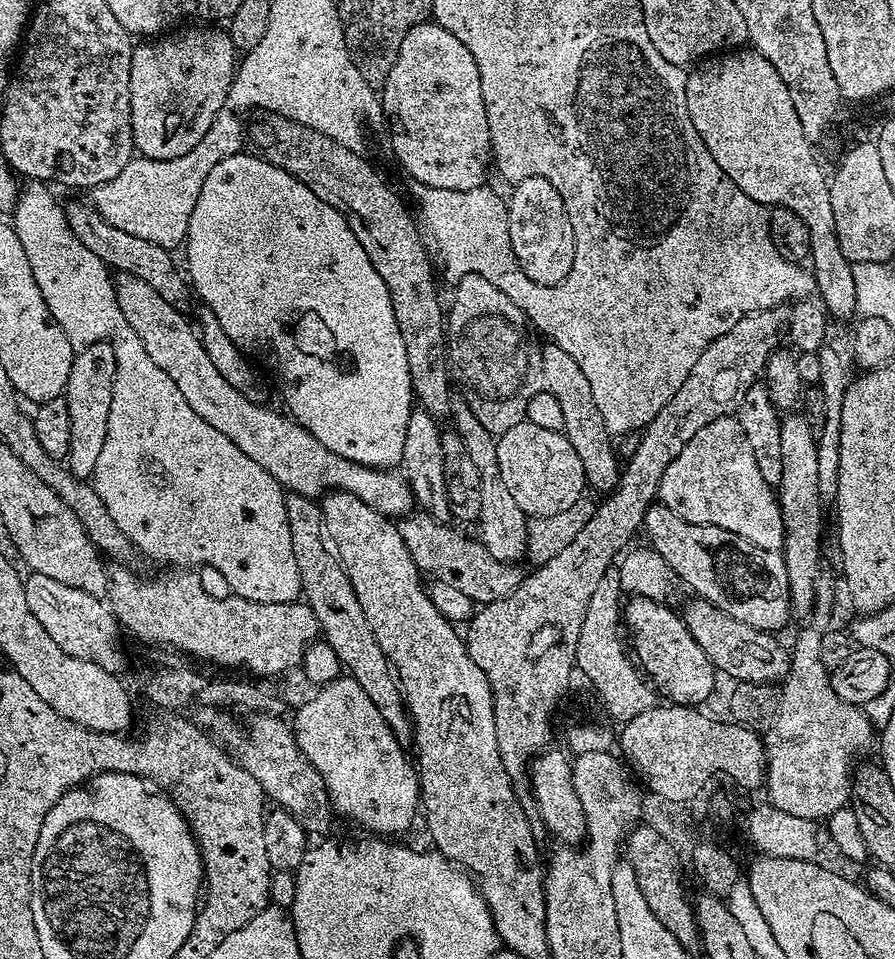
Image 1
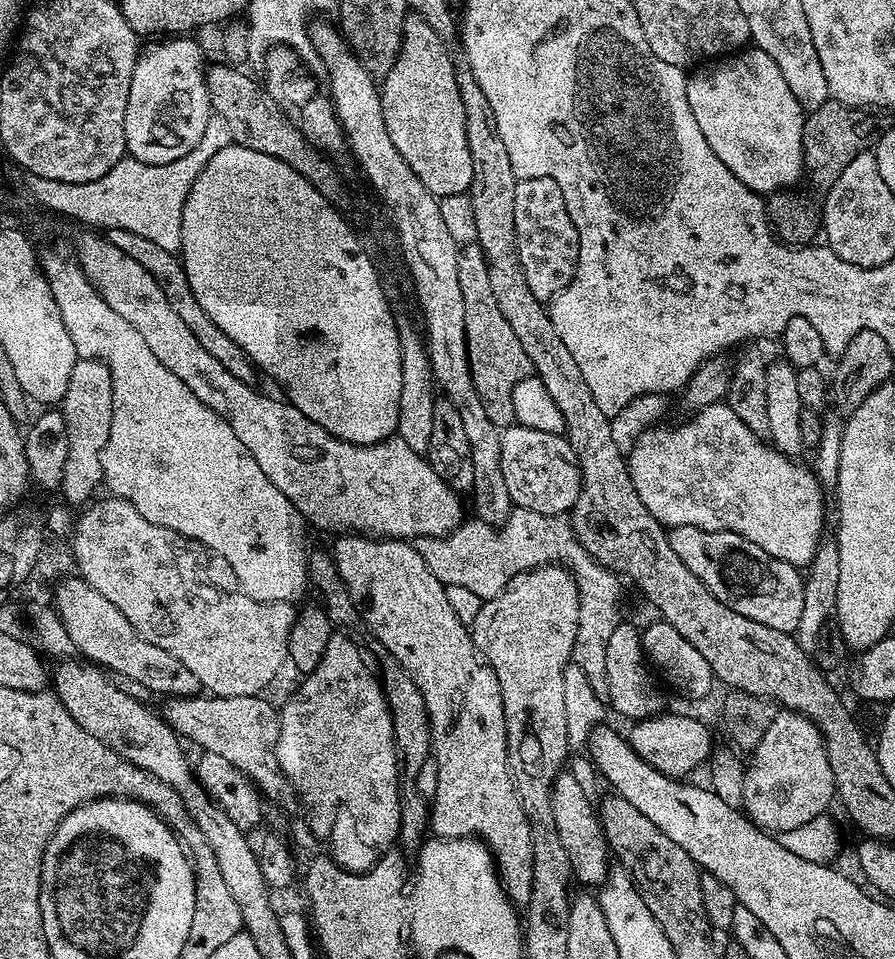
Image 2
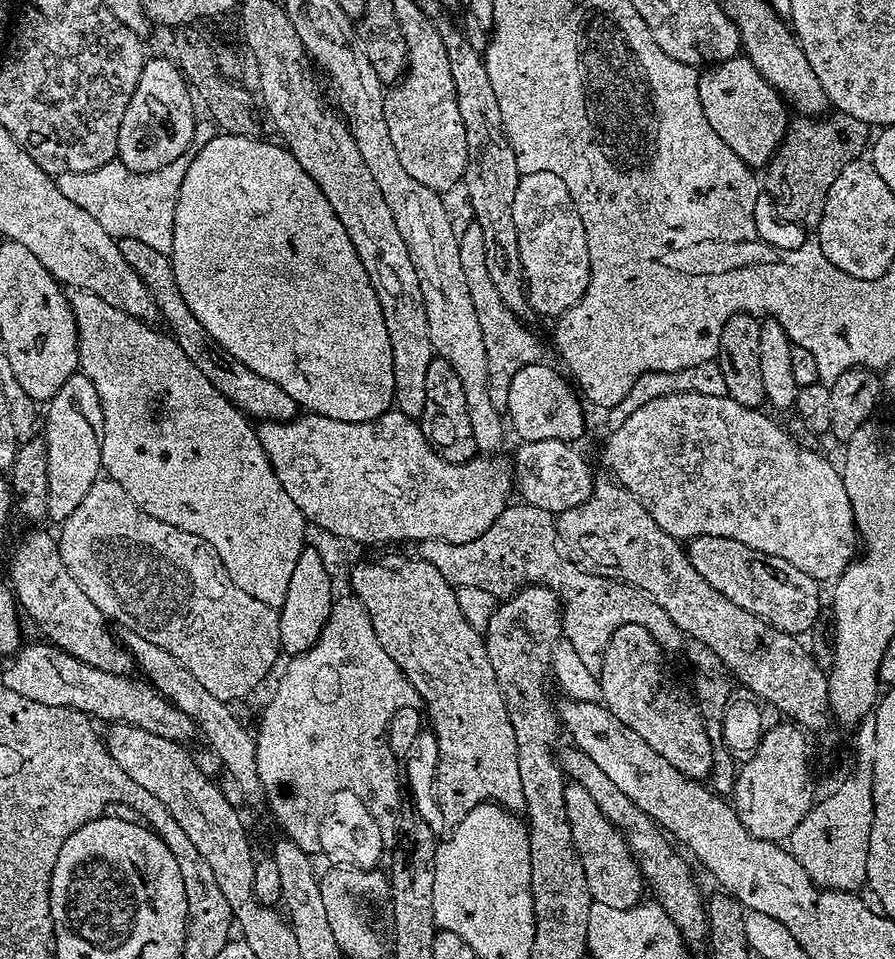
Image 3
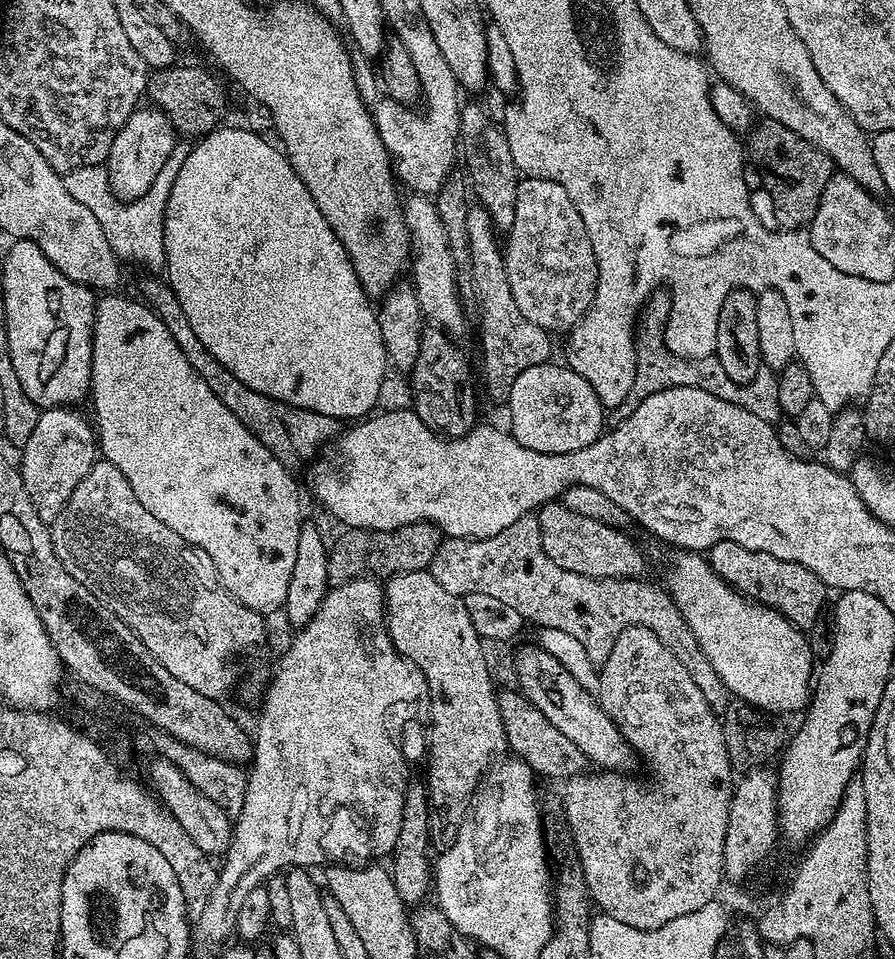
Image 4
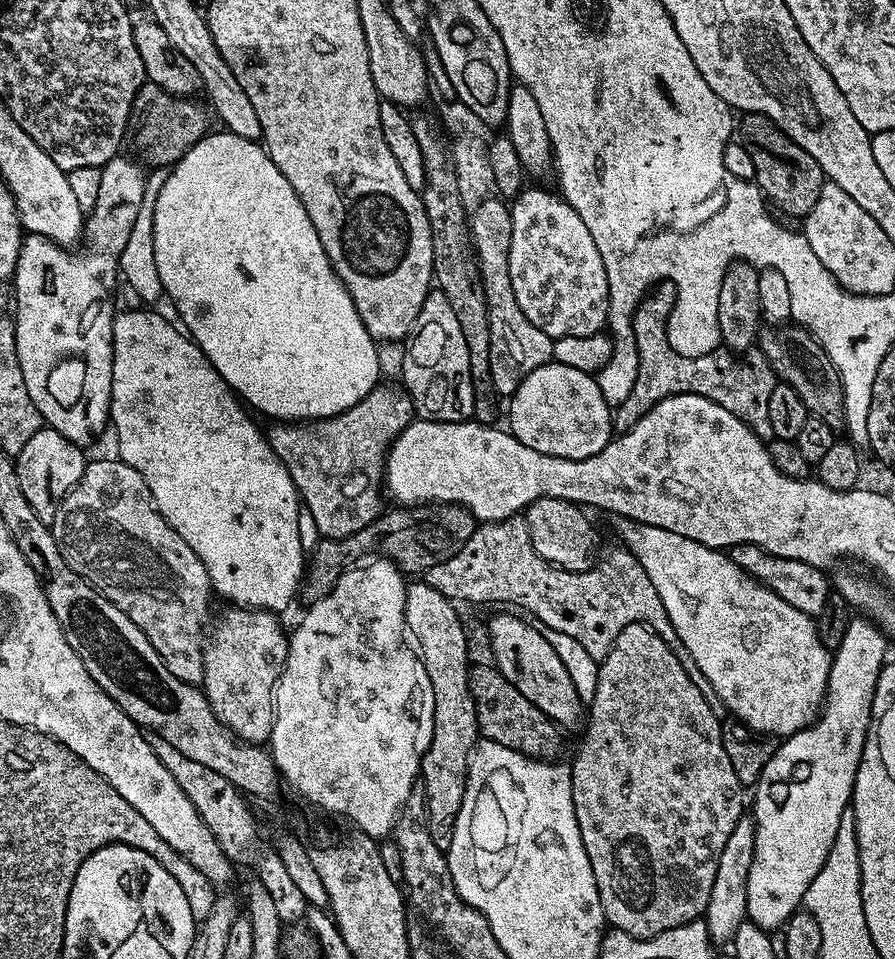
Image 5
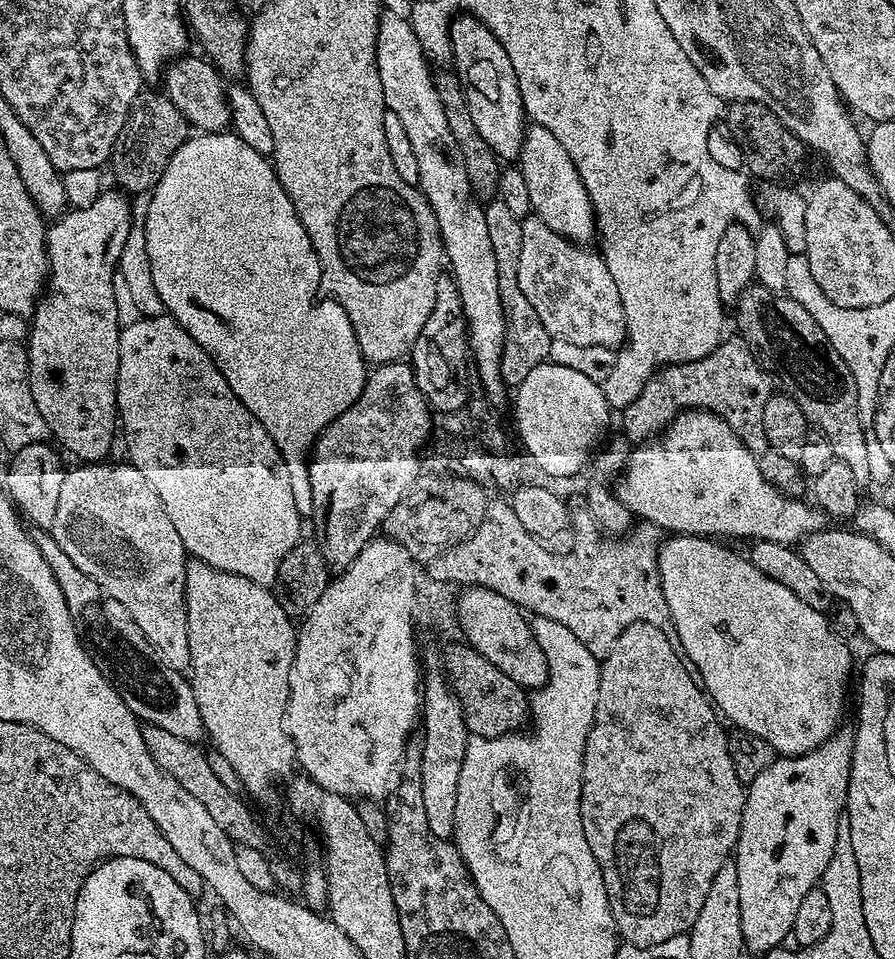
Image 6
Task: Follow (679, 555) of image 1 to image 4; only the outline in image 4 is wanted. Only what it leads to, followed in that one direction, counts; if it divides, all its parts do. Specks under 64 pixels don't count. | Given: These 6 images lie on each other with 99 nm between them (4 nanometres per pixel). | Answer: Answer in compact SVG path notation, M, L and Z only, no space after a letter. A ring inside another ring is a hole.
M718 542L713 548L708 549L706 559L709 566L718 574L718 578L722 578L730 587L750 600L757 600L767 608L778 610L791 624L801 630L811 628L820 613L825 611L824 583L806 566L774 558L774 554L746 550L746 546L738 546L738 542Z

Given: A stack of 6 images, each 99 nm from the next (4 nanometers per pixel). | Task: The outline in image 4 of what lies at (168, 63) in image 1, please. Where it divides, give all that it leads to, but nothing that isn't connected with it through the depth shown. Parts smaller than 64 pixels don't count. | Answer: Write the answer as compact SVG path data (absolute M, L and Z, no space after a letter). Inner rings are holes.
M137 107L136 111L130 114L124 128L118 130L108 151L108 184L112 187L112 193L122 202L142 198L153 185L158 170L166 166L166 158L170 158L170 154L178 146L178 133L160 108L144 107Z

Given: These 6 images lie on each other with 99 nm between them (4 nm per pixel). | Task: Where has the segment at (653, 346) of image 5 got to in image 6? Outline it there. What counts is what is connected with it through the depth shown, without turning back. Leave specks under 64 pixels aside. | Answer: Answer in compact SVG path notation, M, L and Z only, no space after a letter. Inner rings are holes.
M721 339L719 346L706 358L685 364L669 364L654 373L642 386L642 394L622 410L623 435L632 442L655 438L670 421L685 410L703 410L720 416L738 434L741 442L757 454L769 451L764 425L766 402L774 395L774 384L746 341Z

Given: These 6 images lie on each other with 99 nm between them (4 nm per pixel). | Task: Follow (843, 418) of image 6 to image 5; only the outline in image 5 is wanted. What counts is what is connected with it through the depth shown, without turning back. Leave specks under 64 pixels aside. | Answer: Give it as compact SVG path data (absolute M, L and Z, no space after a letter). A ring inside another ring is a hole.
M764 326L758 332L758 348L777 381L798 390L798 398L806 402L809 413L820 416L827 424L839 425L844 418L843 386L838 370L822 350L820 343L799 326Z

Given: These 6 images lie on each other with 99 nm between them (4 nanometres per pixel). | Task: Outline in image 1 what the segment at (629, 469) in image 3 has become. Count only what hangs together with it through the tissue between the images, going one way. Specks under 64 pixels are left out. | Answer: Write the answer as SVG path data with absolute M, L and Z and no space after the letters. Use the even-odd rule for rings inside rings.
M735 415L723 416L710 422L710 426L702 426L702 430L682 446L682 454L678 454L662 474L658 500L674 510L678 518L686 518L686 522L722 526L722 530L730 530L730 534L738 534L738 538L746 538L746 542L754 542L754 546L762 546L762 550L780 552L784 547L784 518L777 493L773 485L762 478L758 462L754 462L754 453L750 450L750 441Z

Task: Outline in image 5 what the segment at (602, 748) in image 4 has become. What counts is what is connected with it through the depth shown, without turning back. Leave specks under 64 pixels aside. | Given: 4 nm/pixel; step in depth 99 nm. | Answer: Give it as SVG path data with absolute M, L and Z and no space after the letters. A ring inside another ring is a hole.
M500 610L488 624L488 644L492 647L494 666L542 714L546 714L558 726L581 723L580 707L582 701L574 681L566 666L562 666L562 658L554 651L554 646L546 642L543 631L531 619L512 610Z

